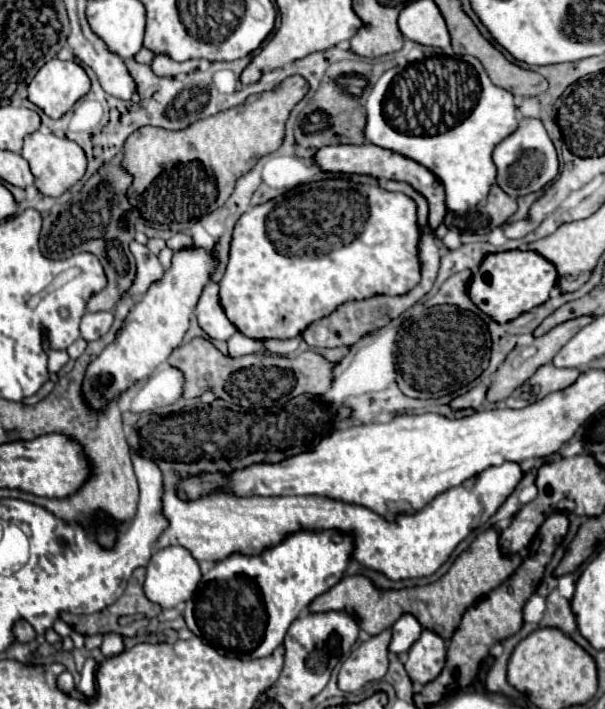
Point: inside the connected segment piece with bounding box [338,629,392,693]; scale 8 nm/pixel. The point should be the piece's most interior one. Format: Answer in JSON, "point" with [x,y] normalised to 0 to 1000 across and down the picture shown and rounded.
{"point":[608,934]}

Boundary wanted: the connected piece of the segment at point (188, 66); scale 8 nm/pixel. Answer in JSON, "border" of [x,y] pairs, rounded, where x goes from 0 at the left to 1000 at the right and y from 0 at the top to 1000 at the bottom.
{"border":[[[271,75],[258,78],[255,86],[251,86],[251,97],[255,97],[255,103],[264,106],[264,109],[288,109],[288,106],[294,106],[294,103],[314,103],[314,100],[321,100],[324,94],[327,94],[327,86],[324,86],[324,83],[311,83],[311,86],[294,89],[294,86],[284,86],[284,83],[281,83],[278,78],[271,78]]]}

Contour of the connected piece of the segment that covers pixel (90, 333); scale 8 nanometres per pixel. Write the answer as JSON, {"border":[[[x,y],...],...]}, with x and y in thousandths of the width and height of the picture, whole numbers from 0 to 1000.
{"border":[[[172,439],[169,441],[142,441],[132,456],[132,472],[142,481],[159,481],[159,478],[172,475],[172,470],[179,470],[185,453],[188,453],[185,441],[172,441]]]}

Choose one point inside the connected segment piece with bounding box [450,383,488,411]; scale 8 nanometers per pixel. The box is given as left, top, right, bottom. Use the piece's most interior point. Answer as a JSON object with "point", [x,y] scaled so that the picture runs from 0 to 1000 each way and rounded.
{"point":[785,563]}

